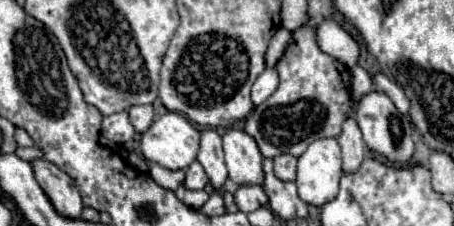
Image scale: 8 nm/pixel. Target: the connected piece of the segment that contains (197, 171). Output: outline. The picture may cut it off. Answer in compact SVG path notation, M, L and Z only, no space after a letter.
M193 161L189 167L187 167L187 177L185 177L185 183L183 183L187 189L205 189L209 185L209 177L205 173L205 169L201 167L201 163Z

